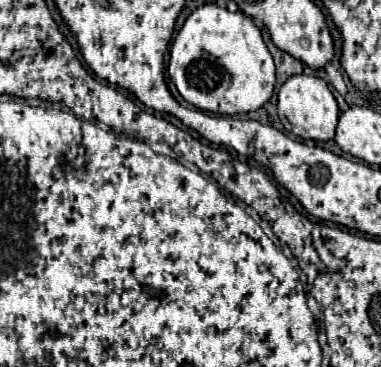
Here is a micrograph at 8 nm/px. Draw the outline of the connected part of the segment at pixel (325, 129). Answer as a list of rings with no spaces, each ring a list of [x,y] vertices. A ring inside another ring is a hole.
[[[300,74],[300,76],[288,78],[282,84],[282,88],[278,92],[278,116],[280,116],[282,126],[288,132],[296,134],[298,138],[326,142],[326,140],[334,138],[334,130],[338,124],[340,110],[338,110],[334,94],[330,92],[328,84],[322,78]]]

